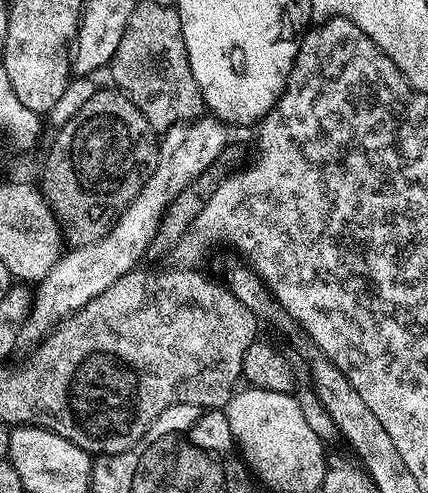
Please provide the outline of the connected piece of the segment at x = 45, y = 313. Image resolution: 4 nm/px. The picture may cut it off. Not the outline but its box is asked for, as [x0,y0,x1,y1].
[18,117,229,344]

